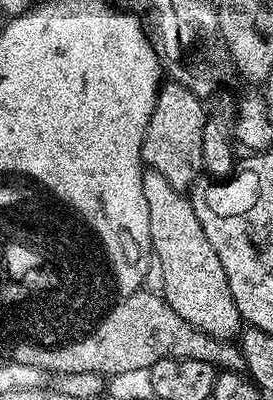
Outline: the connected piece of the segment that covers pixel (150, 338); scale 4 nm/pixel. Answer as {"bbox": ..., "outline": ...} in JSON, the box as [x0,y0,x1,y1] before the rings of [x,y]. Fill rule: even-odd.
{"bbox":[17,288,245,375],"outline":[[[147,288],[137,289],[124,303],[118,304],[97,327],[92,335],[67,349],[46,352],[44,349],[18,348],[17,363],[26,367],[36,367],[45,374],[58,373],[97,373],[113,375],[116,373],[151,369],[160,359],[201,359],[203,363],[212,363],[216,370],[231,369],[237,373],[245,370],[244,355],[233,340],[225,341],[210,337],[204,331],[192,327],[166,301],[161,293],[152,293]]]}

